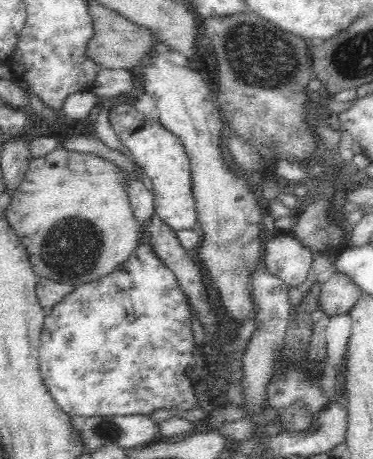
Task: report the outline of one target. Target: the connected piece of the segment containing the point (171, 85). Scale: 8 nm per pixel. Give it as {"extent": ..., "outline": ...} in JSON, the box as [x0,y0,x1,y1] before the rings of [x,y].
{"extent":[133,47,264,329],"outline":[[[157,47],[151,48],[147,52],[143,64],[133,70],[134,76],[136,76],[136,83],[140,90],[145,91],[154,103],[156,118],[161,126],[177,136],[183,144],[190,165],[191,192],[193,193],[193,201],[195,201],[197,221],[203,232],[199,247],[194,251],[194,258],[201,265],[201,272],[203,272],[205,278],[209,278],[209,281],[211,281],[211,288],[217,293],[217,300],[219,300],[219,306],[221,306],[223,314],[229,320],[237,322],[238,329],[240,329],[244,322],[253,318],[253,312],[257,310],[257,307],[251,301],[252,289],[250,288],[249,272],[253,272],[253,268],[263,267],[263,240],[261,240],[259,224],[263,223],[264,208],[261,207],[259,197],[250,188],[250,183],[241,174],[233,172],[231,168],[227,168],[225,165],[223,152],[221,152],[223,140],[221,138],[221,126],[223,126],[225,120],[219,114],[219,106],[215,106],[207,84],[203,82],[199,73],[171,61],[169,56],[170,51]]]}

